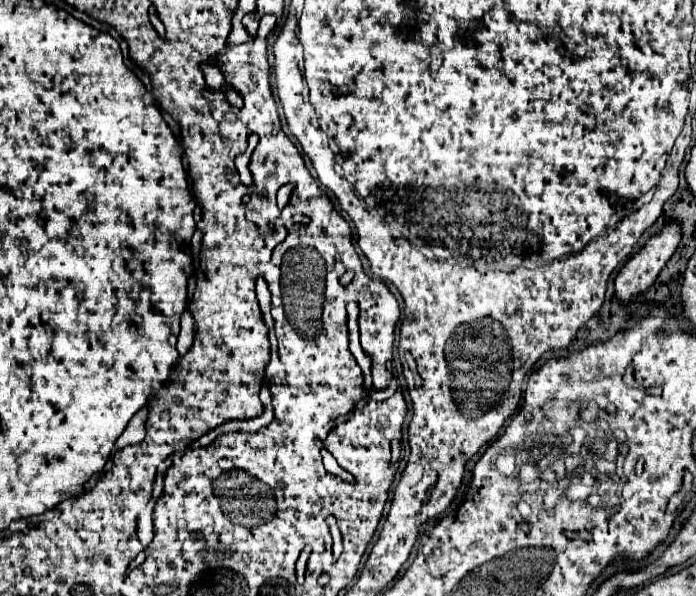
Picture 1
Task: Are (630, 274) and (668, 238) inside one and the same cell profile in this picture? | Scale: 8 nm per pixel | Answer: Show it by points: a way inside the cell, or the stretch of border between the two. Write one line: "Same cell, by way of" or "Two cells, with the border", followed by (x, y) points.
Same cell, by way of (657, 248)

